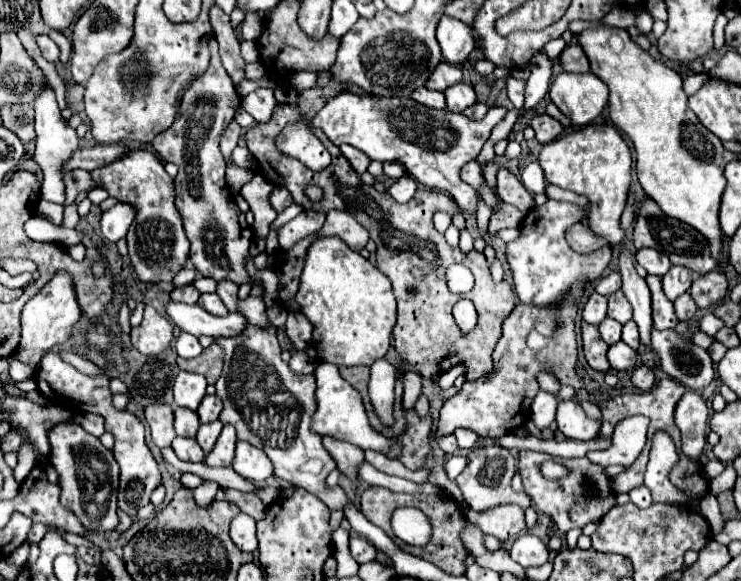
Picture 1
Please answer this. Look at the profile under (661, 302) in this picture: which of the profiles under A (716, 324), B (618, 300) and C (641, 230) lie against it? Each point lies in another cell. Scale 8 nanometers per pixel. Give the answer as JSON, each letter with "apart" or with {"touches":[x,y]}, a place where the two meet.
{"A":"apart","B":"apart","C":"apart"}

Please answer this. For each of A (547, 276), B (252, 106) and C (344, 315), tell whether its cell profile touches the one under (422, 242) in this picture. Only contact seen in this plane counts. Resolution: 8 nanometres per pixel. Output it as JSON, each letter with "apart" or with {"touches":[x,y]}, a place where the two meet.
{"A":{"touches":[515,294]},"B":{"touches":[271,116]},"C":{"touches":[393,294]}}

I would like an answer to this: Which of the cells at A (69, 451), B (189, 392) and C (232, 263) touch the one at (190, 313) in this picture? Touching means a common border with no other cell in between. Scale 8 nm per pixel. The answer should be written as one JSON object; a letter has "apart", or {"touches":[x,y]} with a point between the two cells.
{"A":"apart","B":"apart","C":"apart"}

